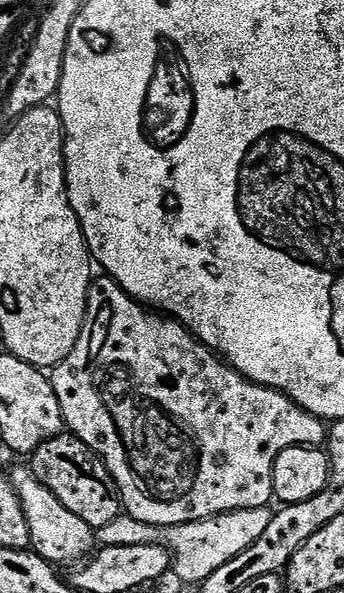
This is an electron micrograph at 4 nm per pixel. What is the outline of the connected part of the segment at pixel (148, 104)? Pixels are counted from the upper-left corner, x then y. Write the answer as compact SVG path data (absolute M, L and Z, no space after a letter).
M157 37L158 47L146 66L142 90L142 138L156 149L173 149L182 142L193 114L196 76L186 63L186 54L174 42Z

